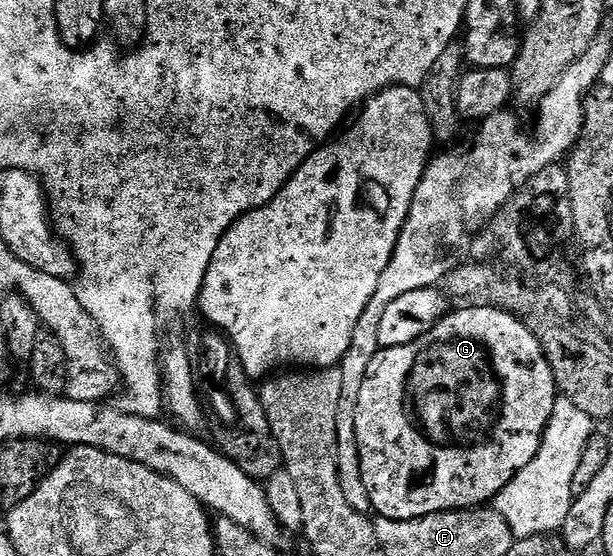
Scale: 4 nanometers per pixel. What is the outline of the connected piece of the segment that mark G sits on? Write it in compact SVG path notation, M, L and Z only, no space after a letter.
M464 306L461 312L451 311L444 319L434 325L421 340L412 344L386 348L377 352L366 370L366 382L362 382L362 391L358 393L356 411L356 441L360 447L360 469L366 494L372 503L372 512L385 520L417 520L439 512L471 510L477 506L495 501L496 496L518 475L538 454L544 441L544 432L556 406L558 391L555 375L550 362L538 342L538 338L528 328L519 315L503 308L489 306Z

